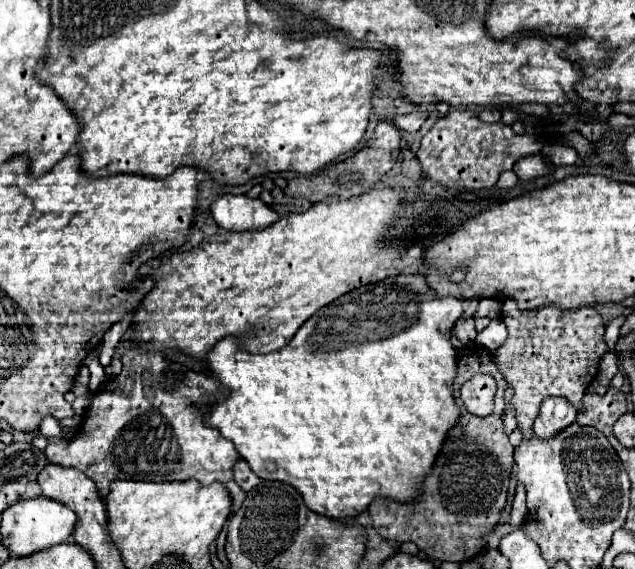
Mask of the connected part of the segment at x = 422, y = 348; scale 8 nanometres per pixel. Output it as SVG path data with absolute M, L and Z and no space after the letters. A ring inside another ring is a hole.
M418 274L394 276L394 278L384 280L382 284L374 284L372 286L372 302L368 302L368 304L364 304L360 298L364 298L364 296L354 296L354 292L350 292L350 296L346 294L346 298L340 300L342 304L330 304L330 306L318 310L308 320L308 326L299 328L288 346L282 350L276 350L270 354L248 354L246 350L242 350L242 344L240 344L242 340L232 336L232 338L220 340L204 362L212 370L212 374L218 376L218 380L226 388L230 388L230 396L226 400L216 402L212 406L210 416L208 416L208 412L204 412L206 422L212 428L220 430L226 440L234 442L236 450L248 462L248 466L252 468L252 472L256 476L260 476L264 480L288 482L302 494L304 504L312 512L334 518L334 520L354 518L360 512L368 510L368 506L380 498L382 500L390 498L390 500L398 500L398 502L416 500L418 484L422 484L422 476L426 476L426 472L430 472L430 468L434 466L434 456L438 456L438 452L442 450L442 440L446 440L446 432L450 432L450 428L454 428L454 424L458 422L458 416L460 416L458 406L454 404L454 398L452 398L452 382L454 382L454 376L458 374L458 352L450 344L450 332L452 332L454 324L464 316L464 302L458 298L452 298L452 296L438 298L428 288L424 278Z

